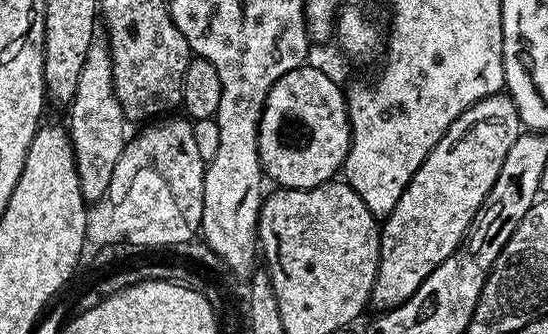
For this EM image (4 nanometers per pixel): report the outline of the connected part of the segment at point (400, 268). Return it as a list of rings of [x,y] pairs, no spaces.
[[[509,95],[478,100],[448,126],[444,138],[424,158],[400,202],[381,221],[380,258],[372,295],[379,309],[405,303],[421,283],[467,238],[470,224],[492,190],[508,150],[524,132]]]

